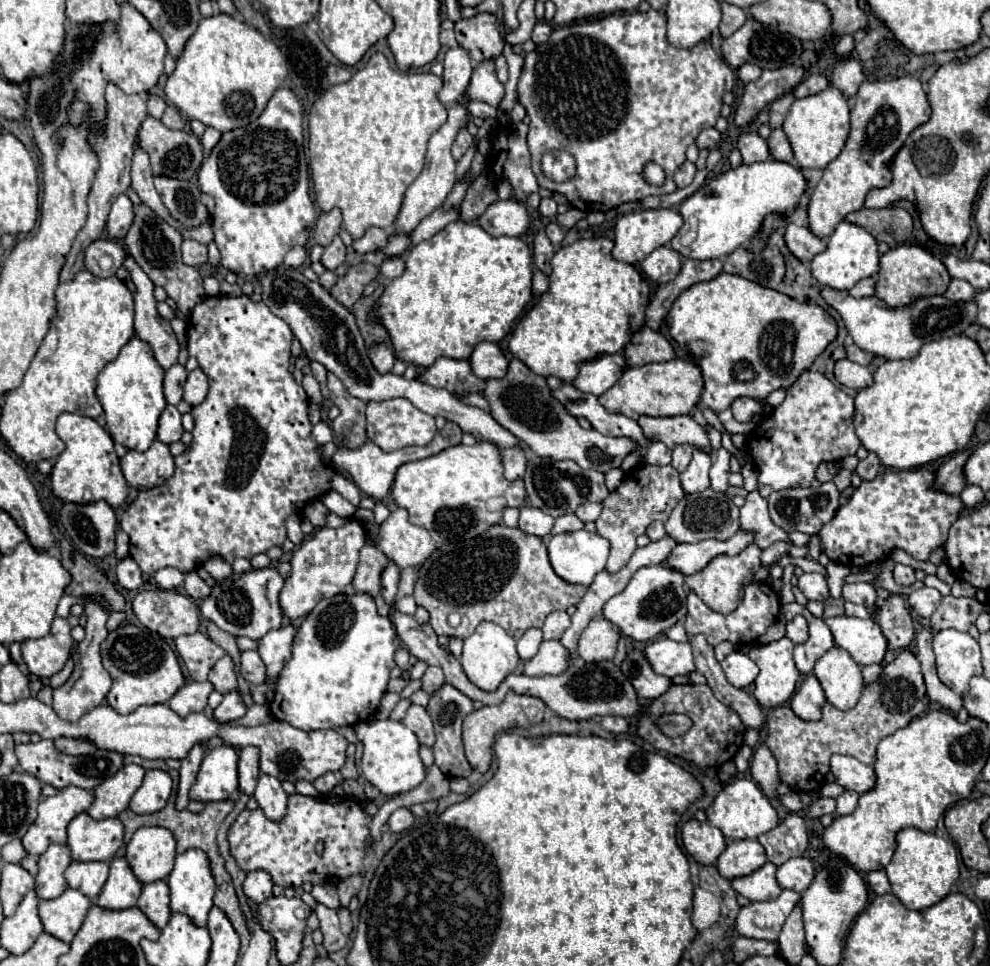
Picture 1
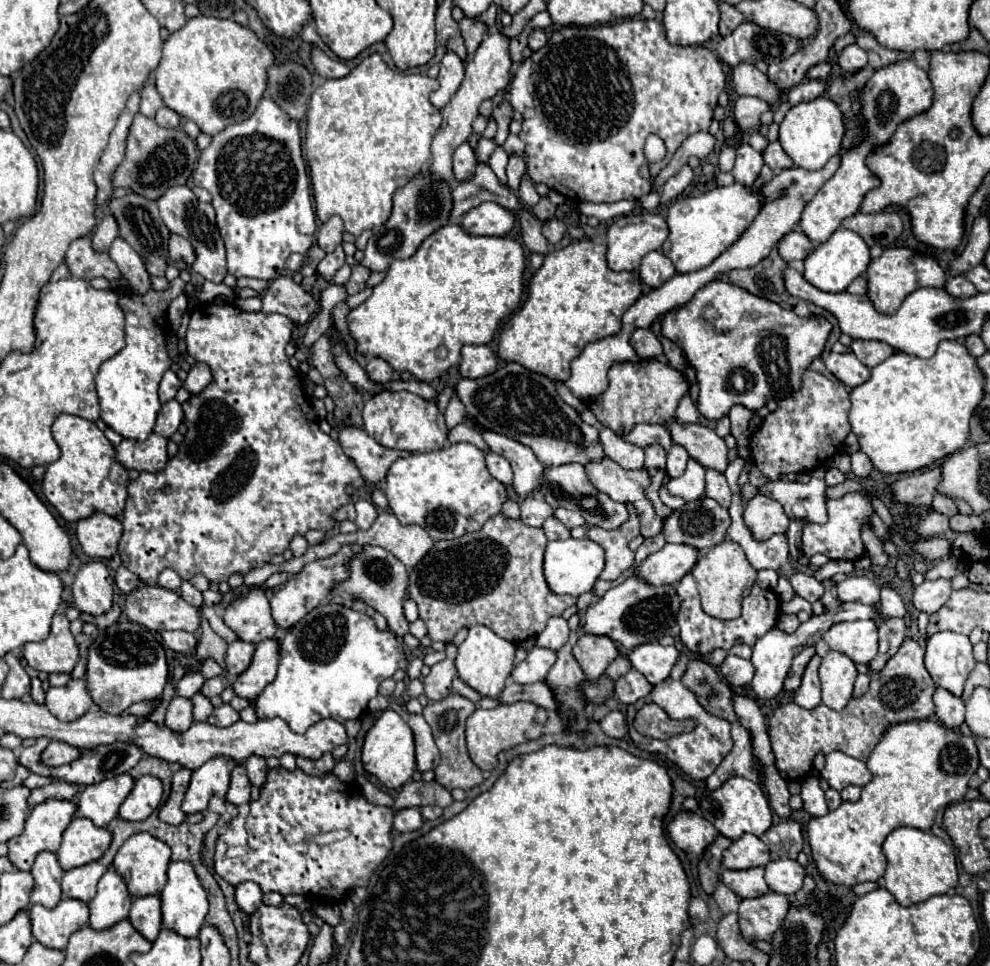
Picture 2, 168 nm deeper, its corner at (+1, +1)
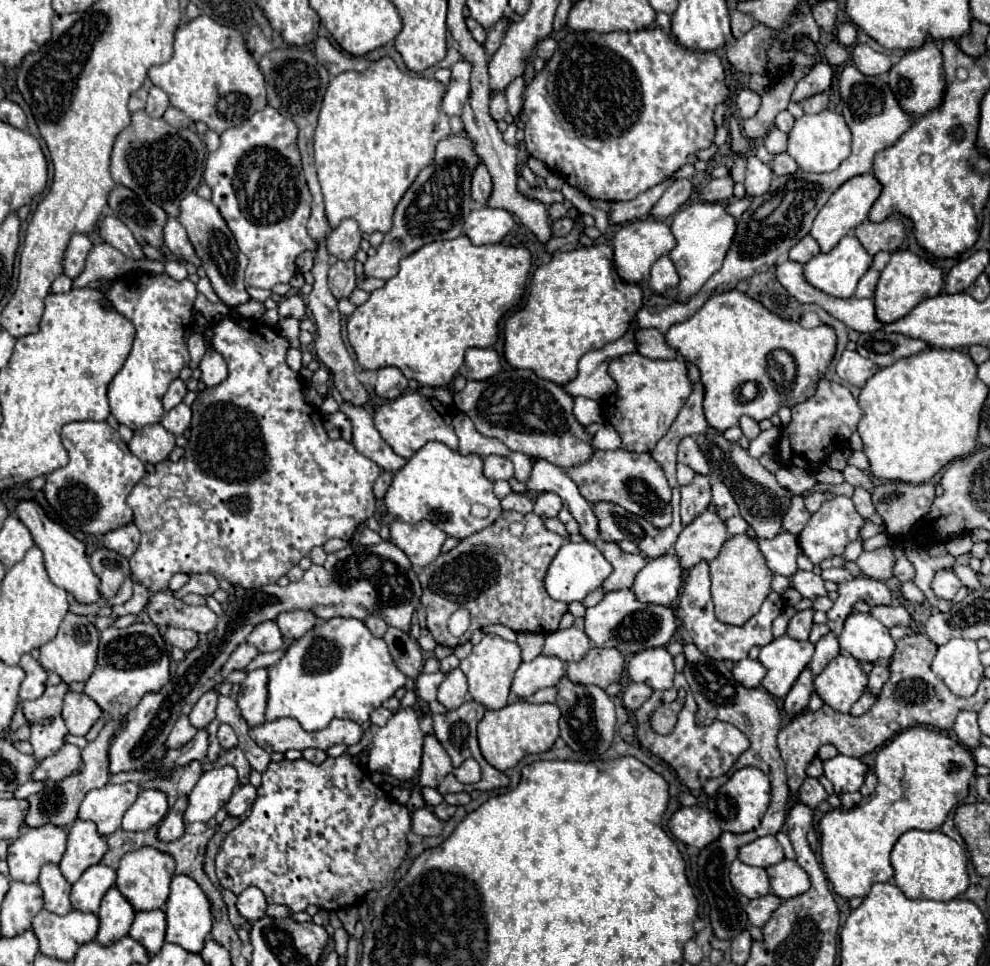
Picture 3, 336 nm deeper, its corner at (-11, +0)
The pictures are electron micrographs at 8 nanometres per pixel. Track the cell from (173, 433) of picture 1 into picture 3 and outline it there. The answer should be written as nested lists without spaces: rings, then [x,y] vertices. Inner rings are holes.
[[[185,402],[177,404],[177,408],[169,410],[169,412],[163,416],[161,424],[163,424],[165,430],[169,430],[169,432],[175,434],[175,436],[183,434],[183,432],[189,428],[189,424],[191,424],[191,408],[189,408]]]

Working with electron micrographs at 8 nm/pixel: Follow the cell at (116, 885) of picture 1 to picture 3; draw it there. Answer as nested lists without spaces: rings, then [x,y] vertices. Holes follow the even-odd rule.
[[[113,886],[101,900],[101,908],[99,908],[99,934],[97,934],[97,942],[101,946],[109,946],[117,940],[121,940],[123,936],[127,936],[133,918],[135,918],[135,910],[133,906],[123,898],[123,894]]]

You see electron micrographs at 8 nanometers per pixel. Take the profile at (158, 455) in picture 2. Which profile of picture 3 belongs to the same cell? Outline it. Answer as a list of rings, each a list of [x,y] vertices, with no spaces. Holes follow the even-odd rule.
[[[159,422],[135,430],[129,442],[129,450],[141,462],[151,462],[151,464],[167,460],[173,448],[175,448],[175,436],[167,432]]]

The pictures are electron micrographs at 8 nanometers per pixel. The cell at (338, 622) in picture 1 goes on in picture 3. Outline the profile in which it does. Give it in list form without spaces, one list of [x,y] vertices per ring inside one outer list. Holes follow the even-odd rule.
[[[333,618],[327,622],[319,622],[313,630],[309,630],[303,638],[295,640],[287,654],[275,664],[267,668],[267,712],[265,718],[295,718],[307,732],[323,730],[333,718],[349,718],[363,724],[369,720],[369,714],[379,708],[387,698],[391,698],[405,684],[405,676],[395,668],[393,658],[387,650],[383,638],[375,638],[361,620],[345,620]]]

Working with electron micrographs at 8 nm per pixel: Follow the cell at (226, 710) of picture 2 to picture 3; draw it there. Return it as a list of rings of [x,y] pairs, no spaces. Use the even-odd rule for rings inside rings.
[[[221,724],[221,726],[219,726],[217,740],[219,740],[219,744],[221,744],[223,750],[233,750],[233,748],[237,746],[237,736],[235,736],[233,728],[229,728],[227,724]]]

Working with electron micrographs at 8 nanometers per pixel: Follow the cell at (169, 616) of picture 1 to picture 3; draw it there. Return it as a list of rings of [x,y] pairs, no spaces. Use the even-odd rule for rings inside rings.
[[[157,592],[151,602],[147,604],[147,614],[149,618],[157,624],[157,626],[177,626],[177,628],[189,628],[189,630],[195,630],[199,634],[207,634],[211,630],[215,630],[217,626],[217,614],[213,610],[209,610],[207,606],[187,606],[183,604],[181,600],[177,600],[171,592]]]

